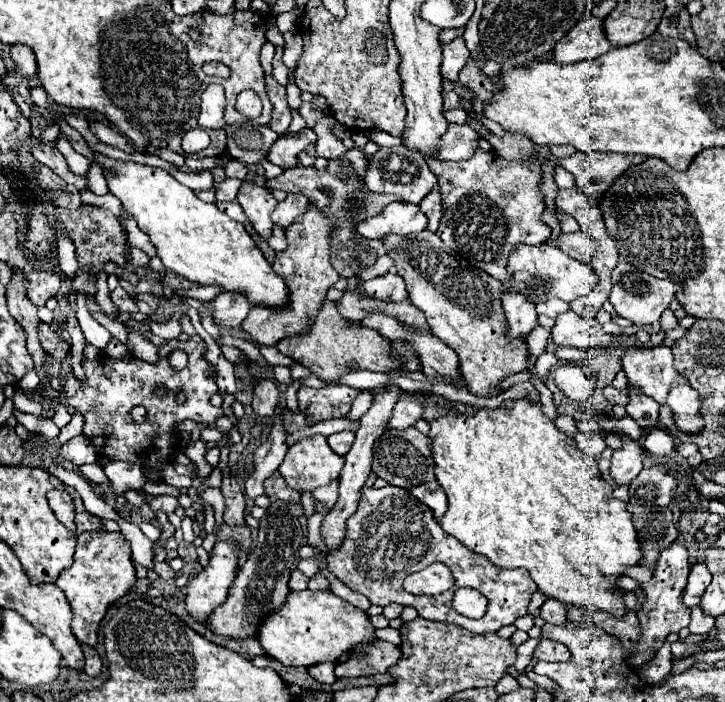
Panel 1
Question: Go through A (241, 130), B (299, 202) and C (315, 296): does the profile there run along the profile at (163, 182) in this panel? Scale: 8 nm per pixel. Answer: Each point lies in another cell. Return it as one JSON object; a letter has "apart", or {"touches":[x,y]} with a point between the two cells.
{"A":"apart","B":"apart","C":{"touches":[287,289]}}

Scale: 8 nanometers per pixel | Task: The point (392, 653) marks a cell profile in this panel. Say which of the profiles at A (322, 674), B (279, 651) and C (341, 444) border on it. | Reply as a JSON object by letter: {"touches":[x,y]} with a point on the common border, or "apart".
{"A":{"touches":[334,672]},"B":{"touches":[355,651]},"C":"apart"}

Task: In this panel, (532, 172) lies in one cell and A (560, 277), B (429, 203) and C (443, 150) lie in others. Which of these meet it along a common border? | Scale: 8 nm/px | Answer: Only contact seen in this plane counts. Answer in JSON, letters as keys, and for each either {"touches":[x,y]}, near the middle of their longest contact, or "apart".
{"A":{"touches":[513,250]},"B":{"touches":[441,207]},"C":{"touches":[456,160]}}

